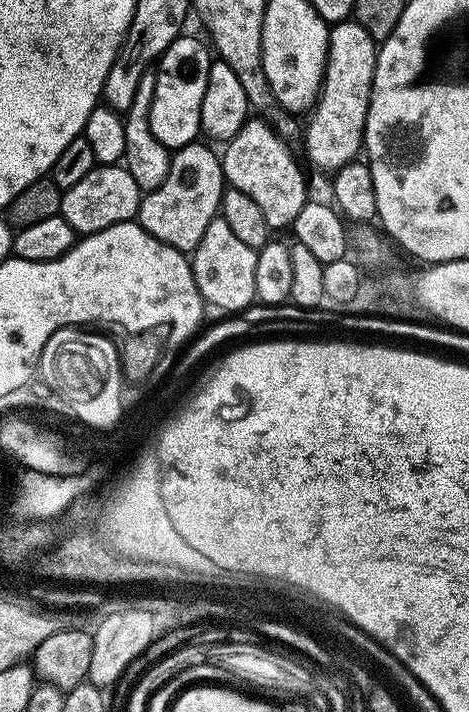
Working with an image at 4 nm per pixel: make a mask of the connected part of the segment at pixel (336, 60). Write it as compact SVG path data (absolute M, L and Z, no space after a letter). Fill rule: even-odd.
M349 18L329 27L328 61L324 67L324 81L320 87L320 97L317 98L311 109L310 115L307 117L307 119L309 118L308 124L306 120L306 127L302 132L304 152L308 155L309 162L314 167L328 172L327 174L335 174L342 166L353 163L361 155L364 147L364 127L370 106L377 51L378 42L374 38L370 38L370 34L366 34L366 30L362 30L362 26L358 26L355 20Z

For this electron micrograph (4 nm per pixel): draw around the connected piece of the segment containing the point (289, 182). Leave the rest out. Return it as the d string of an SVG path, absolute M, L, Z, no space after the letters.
M249 118L242 126L242 130L238 130L238 134L234 134L234 138L227 141L225 148L228 149L222 152L225 181L231 187L242 190L242 194L248 195L258 205L266 218L269 229L272 230L276 230L276 228L287 229L292 225L294 218L298 218L298 213L302 210L302 206L307 204L310 199L308 184L304 181L304 172L300 169L300 164L296 161L295 154L288 149L288 144L289 141L281 136L267 120Z

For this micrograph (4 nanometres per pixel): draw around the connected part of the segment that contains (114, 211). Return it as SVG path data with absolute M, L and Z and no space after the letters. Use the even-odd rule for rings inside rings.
M101 164L90 170L86 178L74 182L74 186L63 189L60 197L60 215L70 222L78 234L101 232L106 226L137 219L142 193L138 182L130 178L127 167L120 164Z

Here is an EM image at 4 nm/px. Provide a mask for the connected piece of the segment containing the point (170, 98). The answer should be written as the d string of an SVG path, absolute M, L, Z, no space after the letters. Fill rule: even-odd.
M182 34L170 42L154 68L156 81L150 106L150 130L154 130L154 138L170 150L193 143L201 135L202 98L206 98L206 82L213 61L209 45L201 40Z

